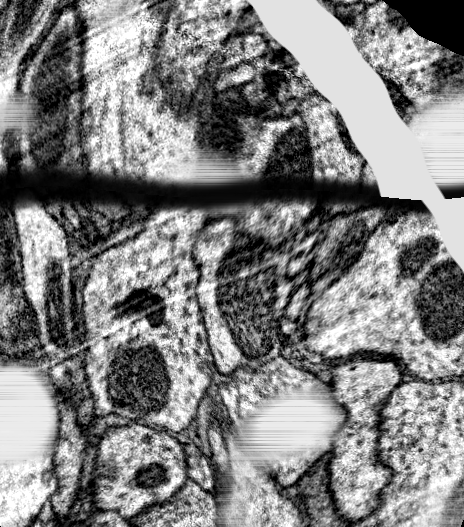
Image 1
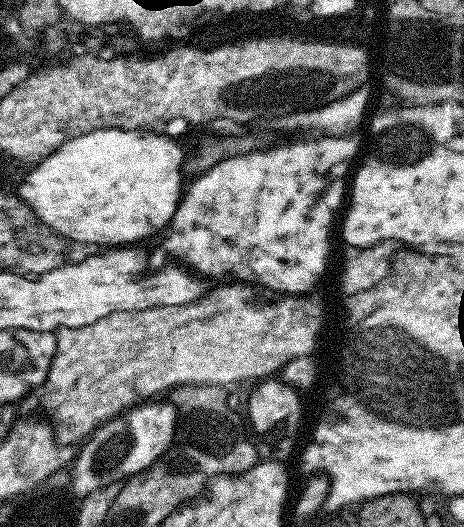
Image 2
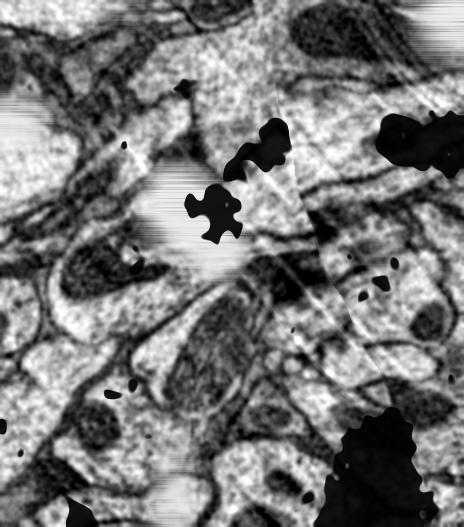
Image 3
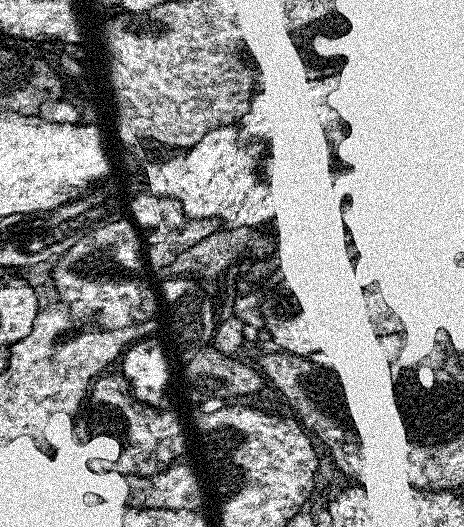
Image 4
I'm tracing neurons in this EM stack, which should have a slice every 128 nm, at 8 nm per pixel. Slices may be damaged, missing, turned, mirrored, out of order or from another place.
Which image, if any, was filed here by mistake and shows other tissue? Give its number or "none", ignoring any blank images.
none

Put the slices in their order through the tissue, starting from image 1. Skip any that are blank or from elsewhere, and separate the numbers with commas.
1, 3, 4, 2

